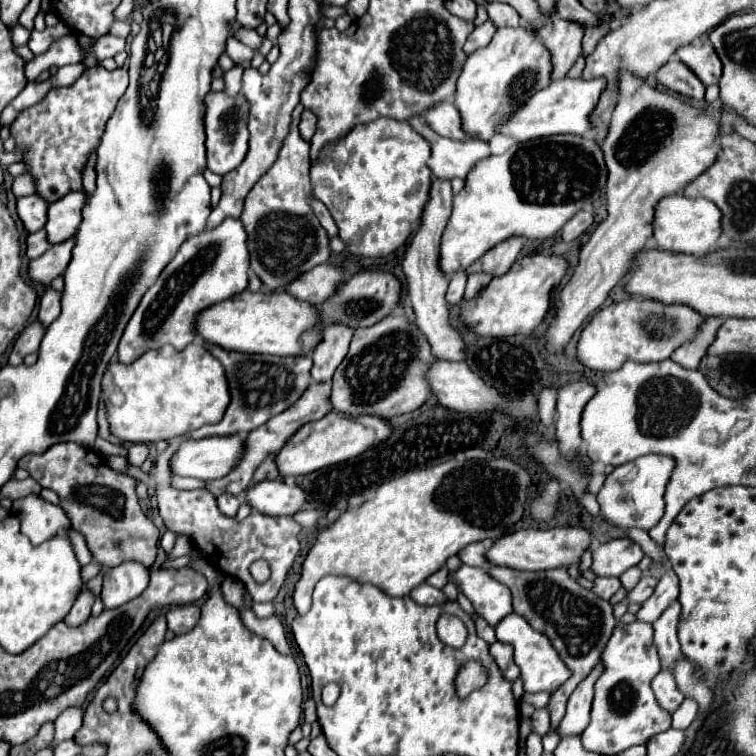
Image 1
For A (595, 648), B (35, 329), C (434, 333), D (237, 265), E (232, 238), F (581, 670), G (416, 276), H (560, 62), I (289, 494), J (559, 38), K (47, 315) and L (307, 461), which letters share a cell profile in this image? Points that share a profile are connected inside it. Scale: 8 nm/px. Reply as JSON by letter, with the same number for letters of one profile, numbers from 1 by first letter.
{"A":1,"B":2,"C":3,"D":4,"E":4,"F":1,"G":3,"H":5,"I":6,"J":5,"K":7,"L":8}

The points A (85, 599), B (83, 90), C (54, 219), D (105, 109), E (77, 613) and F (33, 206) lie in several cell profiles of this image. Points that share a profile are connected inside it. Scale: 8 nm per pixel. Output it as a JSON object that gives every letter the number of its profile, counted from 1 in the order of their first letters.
{"A":1,"B":2,"C":3,"D":2,"E":1,"F":4}

